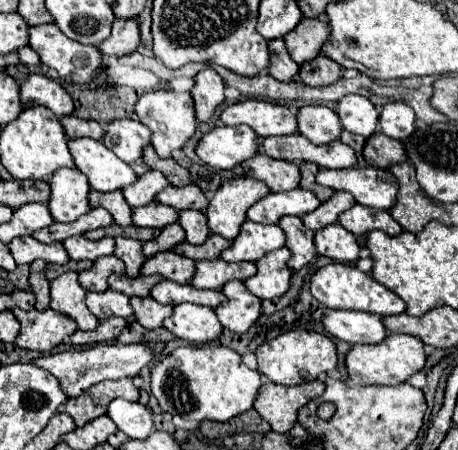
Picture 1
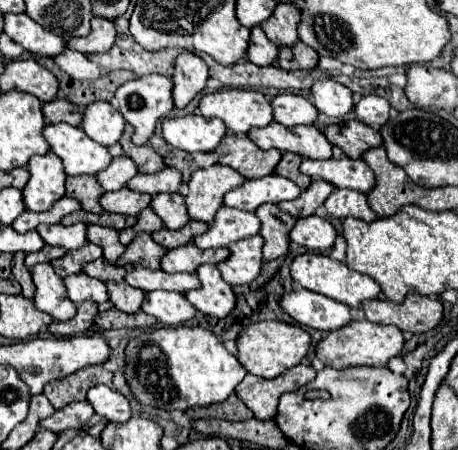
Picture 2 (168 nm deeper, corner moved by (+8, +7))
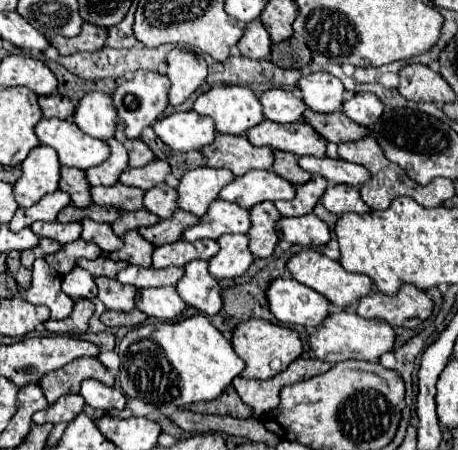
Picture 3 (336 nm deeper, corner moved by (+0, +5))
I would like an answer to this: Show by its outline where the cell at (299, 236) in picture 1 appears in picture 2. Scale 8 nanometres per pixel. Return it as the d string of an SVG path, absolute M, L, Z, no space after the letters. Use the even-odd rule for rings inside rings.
M260 205L260 209L256 209L256 215L262 221L260 235L266 241L264 259L272 261L288 255L290 229L296 223L296 219L290 213L282 211L278 205Z

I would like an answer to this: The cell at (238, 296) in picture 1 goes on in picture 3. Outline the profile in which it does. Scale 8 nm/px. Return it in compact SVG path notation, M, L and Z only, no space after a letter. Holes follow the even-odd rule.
M188 261L184 275L176 283L176 291L186 305L196 307L204 315L216 315L222 307L220 285L208 273L206 261Z

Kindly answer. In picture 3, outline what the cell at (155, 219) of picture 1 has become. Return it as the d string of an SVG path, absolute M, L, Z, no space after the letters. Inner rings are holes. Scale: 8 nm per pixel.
M116 183L112 187L90 187L90 197L92 197L92 203L96 205L112 205L112 207L130 209L130 211L144 209L142 205L144 191L122 183Z

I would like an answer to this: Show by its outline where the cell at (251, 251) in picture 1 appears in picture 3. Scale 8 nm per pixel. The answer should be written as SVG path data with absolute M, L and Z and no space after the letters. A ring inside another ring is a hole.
M214 199L200 221L184 229L184 241L218 239L224 233L248 233L248 211L222 199Z

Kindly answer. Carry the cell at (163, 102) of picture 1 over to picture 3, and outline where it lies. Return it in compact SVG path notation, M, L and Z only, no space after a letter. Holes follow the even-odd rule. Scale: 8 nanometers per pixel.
M136 71L132 73L130 79L126 79L124 83L118 85L118 89L114 91L112 99L114 99L114 107L118 111L118 117L124 123L124 133L130 139L138 139L144 127L150 127L152 121L156 121L166 105L168 105L168 77L160 75L160 73L152 73L152 71Z

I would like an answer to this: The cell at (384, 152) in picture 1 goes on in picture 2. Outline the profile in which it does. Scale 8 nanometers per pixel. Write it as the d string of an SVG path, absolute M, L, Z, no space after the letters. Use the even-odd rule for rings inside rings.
M350 119L344 125L330 125L326 127L324 135L332 145L338 145L350 159L362 157L364 151L382 147L380 131L372 129L370 125L364 125L362 121Z

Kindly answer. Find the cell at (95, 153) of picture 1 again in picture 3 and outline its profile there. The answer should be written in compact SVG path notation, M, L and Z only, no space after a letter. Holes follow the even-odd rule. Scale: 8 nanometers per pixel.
M42 117L40 123L36 123L34 133L40 143L56 149L60 165L84 171L108 159L108 145L102 139L84 135L84 131L80 131L70 119Z

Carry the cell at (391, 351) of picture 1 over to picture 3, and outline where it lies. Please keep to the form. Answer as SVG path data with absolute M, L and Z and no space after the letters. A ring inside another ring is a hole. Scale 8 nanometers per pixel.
M338 311L330 313L328 319L324 319L318 327L316 333L308 337L308 345L314 357L328 361L330 365L346 361L346 359L364 359L364 361L378 361L378 357L386 351L392 349L394 345L394 329L380 321L380 319L364 319L356 313L348 311Z

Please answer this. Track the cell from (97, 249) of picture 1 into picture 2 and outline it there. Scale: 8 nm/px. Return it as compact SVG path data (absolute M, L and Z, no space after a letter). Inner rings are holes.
M76 223L76 225L70 225L70 227L64 227L64 225L38 225L36 231L42 235L42 239L48 243L48 245L56 245L56 247L64 247L64 249L80 249L88 243L88 237L86 237L86 225L82 223Z

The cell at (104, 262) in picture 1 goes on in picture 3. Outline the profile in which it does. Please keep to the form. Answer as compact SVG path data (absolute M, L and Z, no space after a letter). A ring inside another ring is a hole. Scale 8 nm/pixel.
M76 239L72 243L62 245L62 249L58 253L48 255L46 263L52 269L56 269L60 275L64 275L76 265L76 259L80 259L80 257L96 259L96 257L100 257L100 247L96 247L96 243L88 243L84 239Z

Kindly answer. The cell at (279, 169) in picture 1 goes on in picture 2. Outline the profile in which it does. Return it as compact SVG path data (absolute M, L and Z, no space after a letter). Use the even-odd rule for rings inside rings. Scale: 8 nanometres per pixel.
M228 135L216 147L218 161L242 173L246 179L262 179L274 173L282 153L278 149L260 151L248 137Z

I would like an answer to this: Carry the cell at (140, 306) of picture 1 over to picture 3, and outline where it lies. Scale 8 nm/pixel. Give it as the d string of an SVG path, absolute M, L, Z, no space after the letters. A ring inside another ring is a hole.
M96 277L96 285L98 285L98 299L108 309L116 309L116 311L134 309L136 287L122 285L122 283L118 283L116 279L110 279L110 277Z

